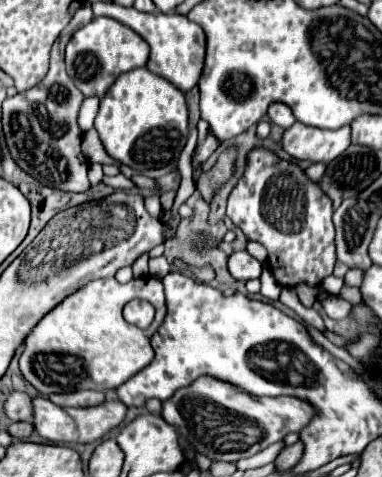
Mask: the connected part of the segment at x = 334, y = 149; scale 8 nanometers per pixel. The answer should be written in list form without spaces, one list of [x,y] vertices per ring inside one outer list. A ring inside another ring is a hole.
[[[294,123],[286,129],[282,137],[282,147],[296,159],[306,159],[312,163],[328,163],[340,157],[344,149],[350,145],[350,127],[342,127],[336,131],[316,129],[302,123]]]

